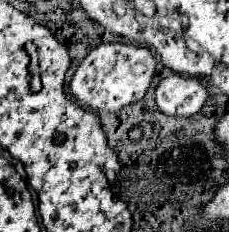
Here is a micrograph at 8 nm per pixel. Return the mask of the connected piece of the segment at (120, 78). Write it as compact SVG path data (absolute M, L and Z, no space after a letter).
M104 43L94 47L78 65L68 91L72 99L94 111L118 111L134 101L140 101L156 73L156 61L152 53L142 45Z

